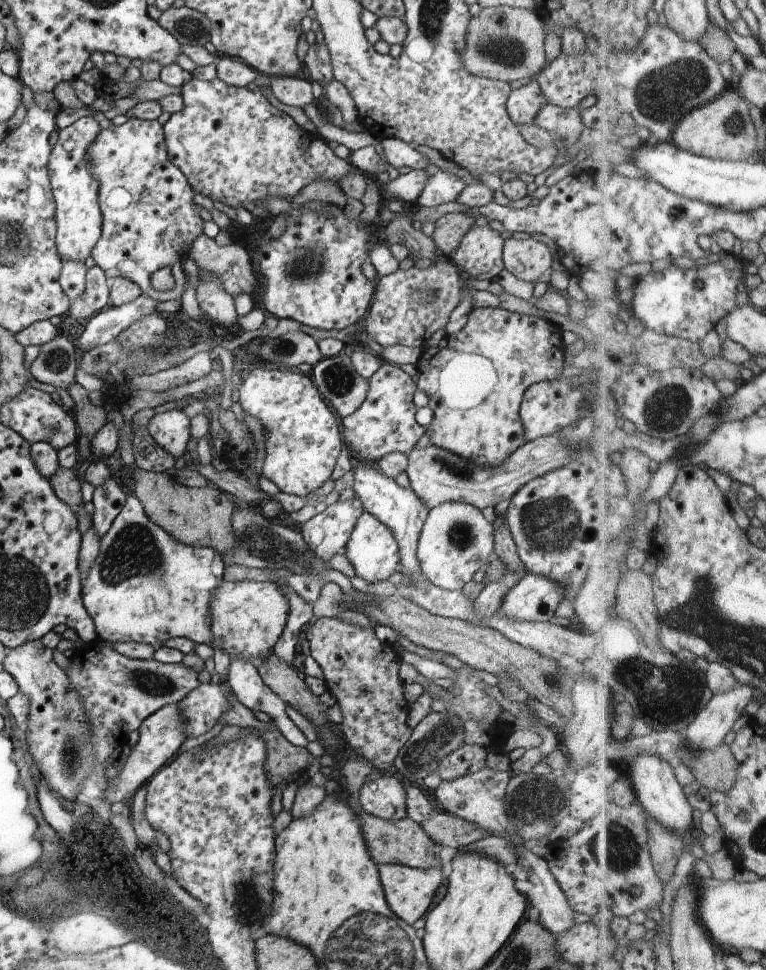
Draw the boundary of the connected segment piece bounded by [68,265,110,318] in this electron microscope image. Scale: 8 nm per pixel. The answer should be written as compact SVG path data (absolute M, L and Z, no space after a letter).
M98 265L87 269L85 291L72 301L68 314L90 318L108 304L109 289L109 279Z

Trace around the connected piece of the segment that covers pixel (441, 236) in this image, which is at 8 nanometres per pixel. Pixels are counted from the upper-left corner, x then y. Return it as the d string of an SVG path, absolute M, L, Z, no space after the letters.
M447 213L435 222L431 236L433 247L437 247L443 255L450 255L456 251L462 238L468 230L476 226L475 220L466 213Z

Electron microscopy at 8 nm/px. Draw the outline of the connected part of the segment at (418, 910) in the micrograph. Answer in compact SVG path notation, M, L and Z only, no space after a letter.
M381 864L378 865L378 868L385 897L391 911L409 925L414 924L424 914L426 915L426 910L430 908L436 890L446 880L446 867L422 870L406 865Z

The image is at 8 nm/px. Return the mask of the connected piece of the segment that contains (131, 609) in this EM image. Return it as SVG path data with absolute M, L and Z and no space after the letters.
M136 496L127 497L126 504L114 519L108 533L100 540L98 556L82 583L82 600L94 621L98 638L110 643L134 641L158 648L168 639L189 638L195 643L212 642L209 606L216 589L223 581L222 556L210 547L193 547L178 542L148 518Z

